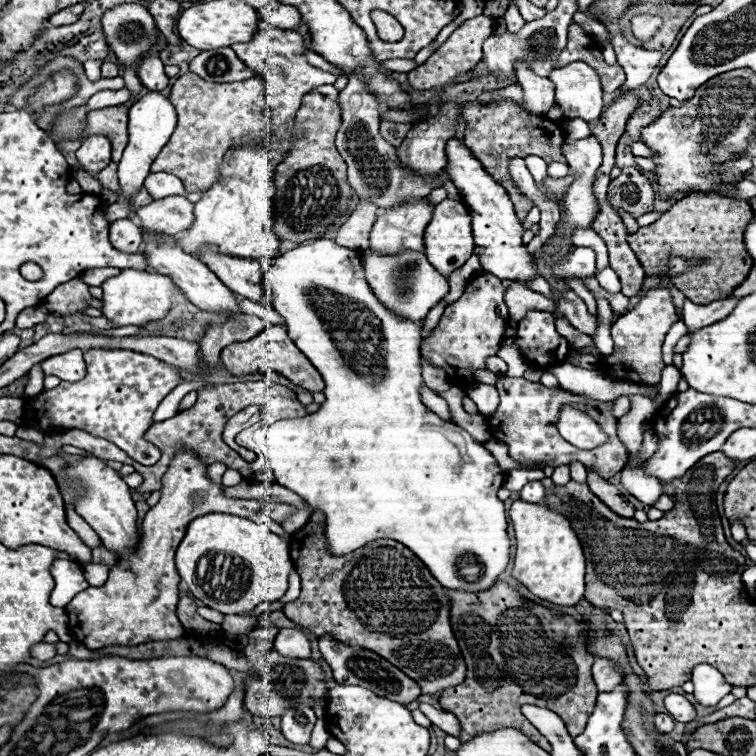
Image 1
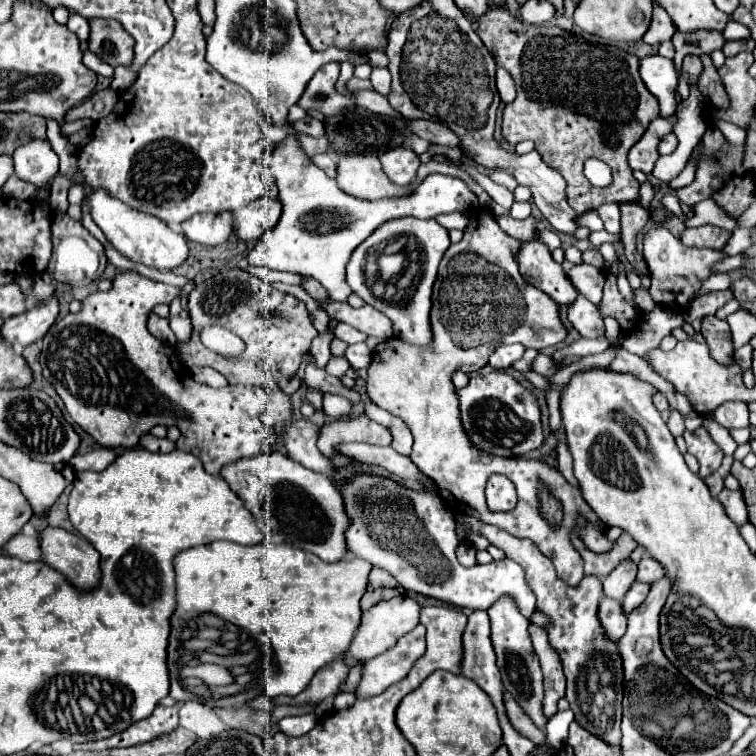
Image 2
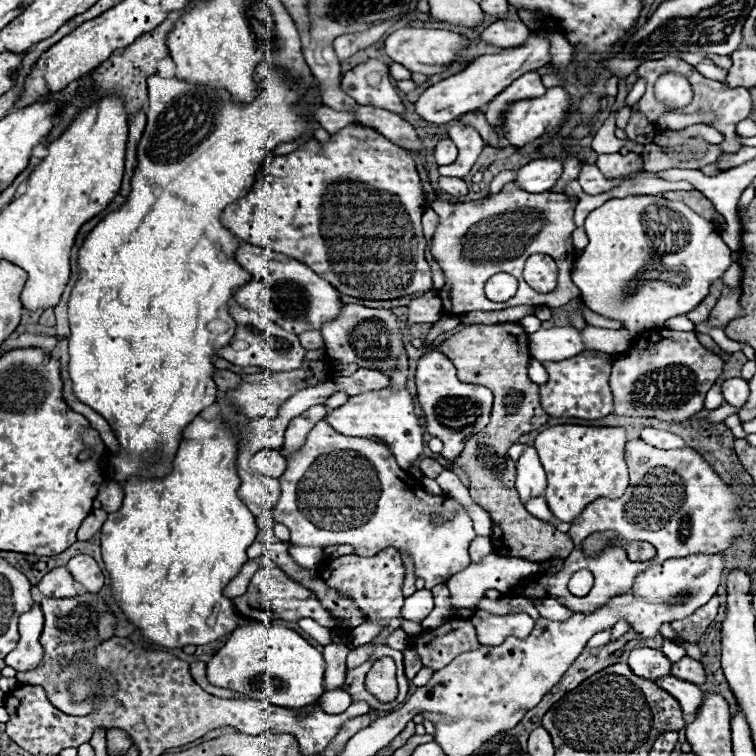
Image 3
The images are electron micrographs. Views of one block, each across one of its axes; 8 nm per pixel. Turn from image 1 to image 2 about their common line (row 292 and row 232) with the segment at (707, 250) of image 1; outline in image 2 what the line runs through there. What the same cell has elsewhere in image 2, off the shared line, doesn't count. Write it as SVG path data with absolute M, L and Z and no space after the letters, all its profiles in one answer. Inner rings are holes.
M700 226L700 228L686 228L682 234L682 244L684 246L694 246L694 248L712 248L712 250L722 250L724 244L728 242L730 232L716 228L716 226Z

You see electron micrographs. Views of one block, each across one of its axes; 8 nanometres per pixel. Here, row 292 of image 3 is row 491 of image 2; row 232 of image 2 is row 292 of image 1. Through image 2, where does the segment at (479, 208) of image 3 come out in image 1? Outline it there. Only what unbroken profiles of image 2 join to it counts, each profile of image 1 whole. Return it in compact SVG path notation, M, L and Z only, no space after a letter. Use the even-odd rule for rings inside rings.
M488 272L470 278L462 298L446 308L446 312L440 318L440 324L424 342L422 356L432 360L434 366L444 368L450 374L448 378L452 384L470 388L476 382L474 372L486 368L484 360L488 356L498 354L502 346L500 342L504 336L504 328L508 322L508 306L504 302L504 294L506 286L502 284L502 280Z

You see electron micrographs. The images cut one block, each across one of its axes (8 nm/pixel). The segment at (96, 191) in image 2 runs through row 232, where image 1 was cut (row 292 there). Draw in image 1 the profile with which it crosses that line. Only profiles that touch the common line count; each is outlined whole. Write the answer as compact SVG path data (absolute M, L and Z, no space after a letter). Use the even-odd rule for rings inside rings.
M122 270L120 276L114 276L102 284L104 290L104 308L102 314L112 320L116 326L142 326L152 320L164 318L172 308L172 296L178 290L170 276L150 274L146 270Z

